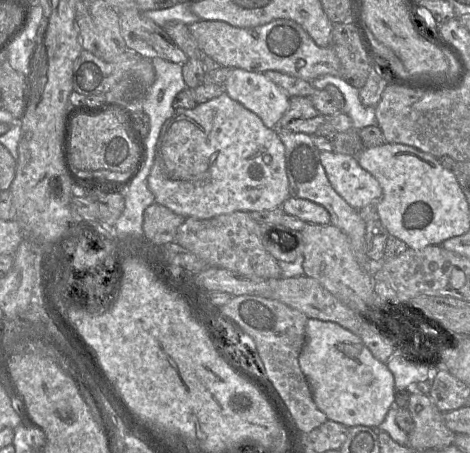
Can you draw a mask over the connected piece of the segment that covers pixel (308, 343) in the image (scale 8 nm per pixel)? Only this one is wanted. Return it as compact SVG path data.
M308 318L305 329L305 344L298 357L317 408L330 421L344 425L378 427L394 403L395 386L392 373L386 363L378 361L365 346L361 338L337 323Z

